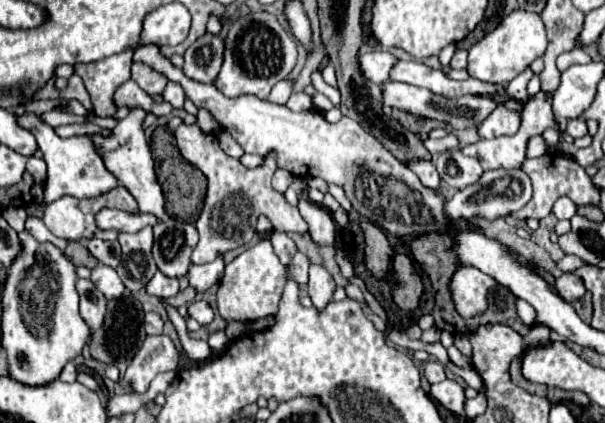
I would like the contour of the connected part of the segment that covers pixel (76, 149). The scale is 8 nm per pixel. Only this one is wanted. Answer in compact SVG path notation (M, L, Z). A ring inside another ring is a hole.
M26 112L16 118L18 124L32 132L38 140L38 148L44 154L44 160L48 164L48 178L46 178L46 192L44 202L50 204L62 196L76 196L76 198L96 198L112 188L118 186L118 180L108 168L104 166L104 160L94 144L92 138L60 138L50 124L46 124L40 114Z

